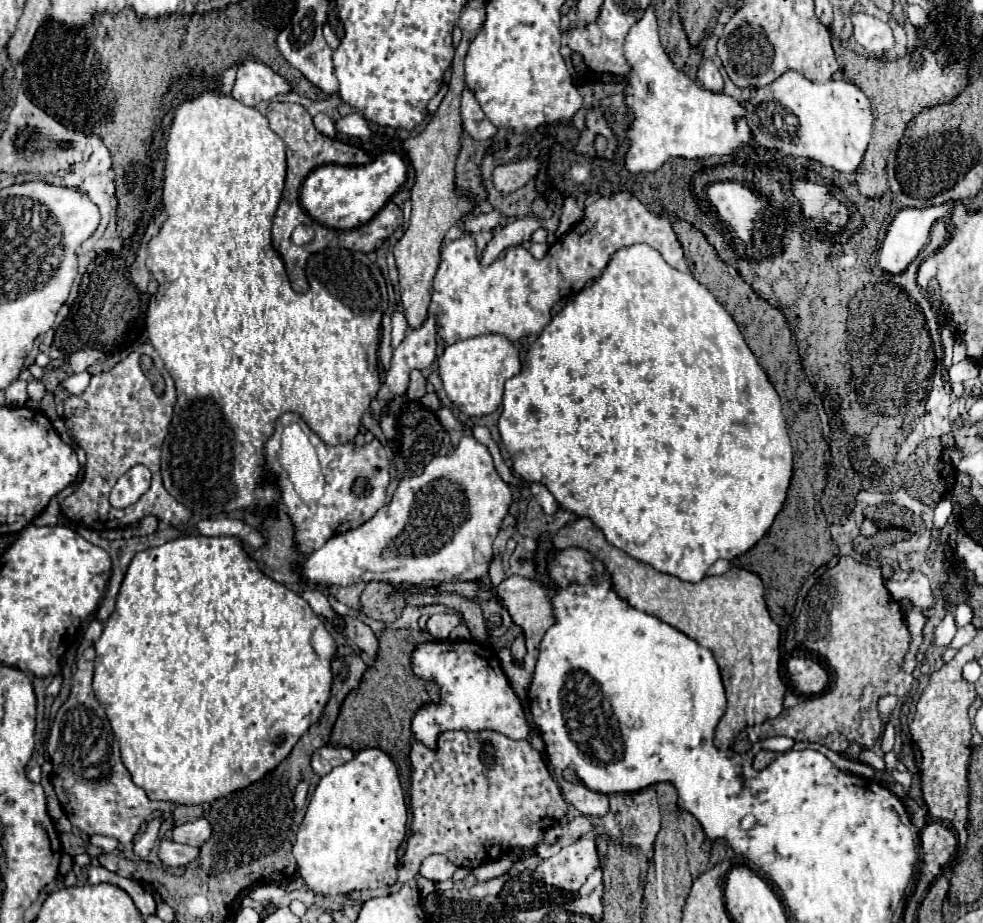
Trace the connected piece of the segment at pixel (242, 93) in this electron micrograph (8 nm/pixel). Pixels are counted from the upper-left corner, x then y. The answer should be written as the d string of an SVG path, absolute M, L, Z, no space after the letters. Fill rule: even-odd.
M246 60L238 68L232 98L246 106L256 106L262 100L272 100L274 96L288 92L292 92L288 82L280 74L276 74L270 66L258 60Z

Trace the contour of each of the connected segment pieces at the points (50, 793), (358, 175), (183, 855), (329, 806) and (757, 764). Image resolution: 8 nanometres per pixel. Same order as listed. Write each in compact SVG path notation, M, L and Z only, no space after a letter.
M42 779L40 784L45 790L48 814L50 814L52 819L58 820L58 818L62 816L62 806L60 806L60 802L58 802L54 789L48 779Z
M386 150L364 166L320 166L302 184L300 204L320 224L334 230L350 230L372 220L380 208L400 190L406 180L406 160L394 150Z
M160 840L160 862L166 868L180 868L180 866L188 866L196 856L198 856L198 848L192 846L184 846L184 844L176 844L172 840Z
M380 748L360 750L350 762L322 776L308 802L292 848L300 878L324 896L394 886L396 850L406 838L406 820L408 808L394 762Z
M762 750L760 751L754 758L753 768L755 770L763 770L768 765L770 765L774 760L776 760L780 756L780 753Z

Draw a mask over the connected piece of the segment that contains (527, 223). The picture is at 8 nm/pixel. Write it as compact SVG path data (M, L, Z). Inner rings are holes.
M518 218L510 224L506 224L494 238L492 242L486 246L484 254L482 254L482 264L492 264L498 254L510 246L520 246L530 242L530 236L540 228L538 218Z

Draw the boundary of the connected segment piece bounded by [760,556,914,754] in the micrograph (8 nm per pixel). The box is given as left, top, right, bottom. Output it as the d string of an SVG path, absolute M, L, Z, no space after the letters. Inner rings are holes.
M842 556L836 566L826 568L804 600L796 620L796 640L828 660L836 672L834 688L820 698L808 698L794 708L782 710L774 720L766 720L760 726L762 734L766 738L788 734L796 742L822 742L838 754L850 742L866 748L874 746L882 732L876 702L884 694L905 697L914 682L910 674L902 672L910 632L902 620L900 606L884 588L880 568L856 562L852 556Z

